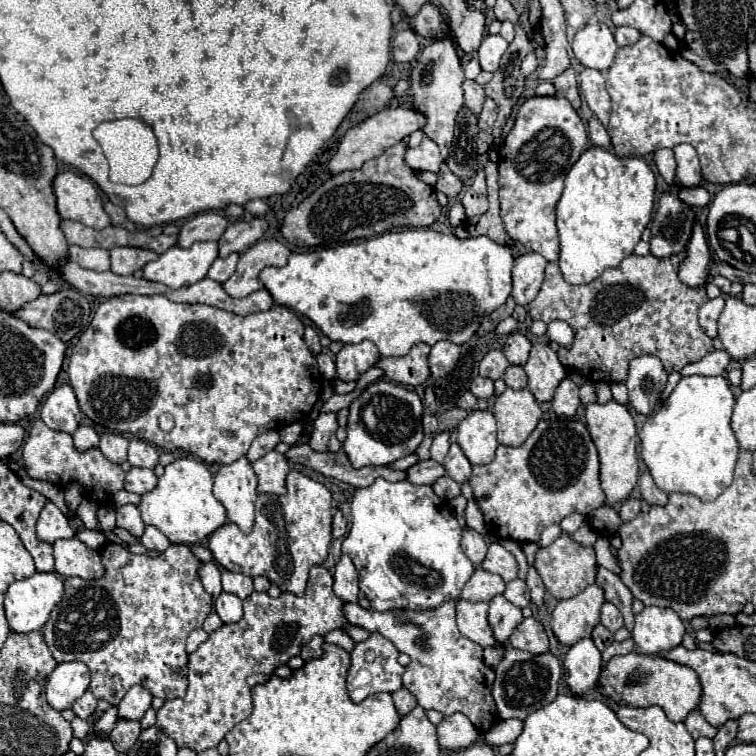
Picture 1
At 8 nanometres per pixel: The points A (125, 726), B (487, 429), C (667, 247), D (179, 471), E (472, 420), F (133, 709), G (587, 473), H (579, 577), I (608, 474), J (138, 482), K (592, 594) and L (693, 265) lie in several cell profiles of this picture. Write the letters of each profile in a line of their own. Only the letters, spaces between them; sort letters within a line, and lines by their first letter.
A
B E
C
D
F
G
H
I
J
K
L

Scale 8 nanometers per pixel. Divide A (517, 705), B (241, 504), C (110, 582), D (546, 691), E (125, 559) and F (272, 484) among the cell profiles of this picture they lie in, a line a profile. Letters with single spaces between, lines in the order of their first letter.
A D
B
C E
F

